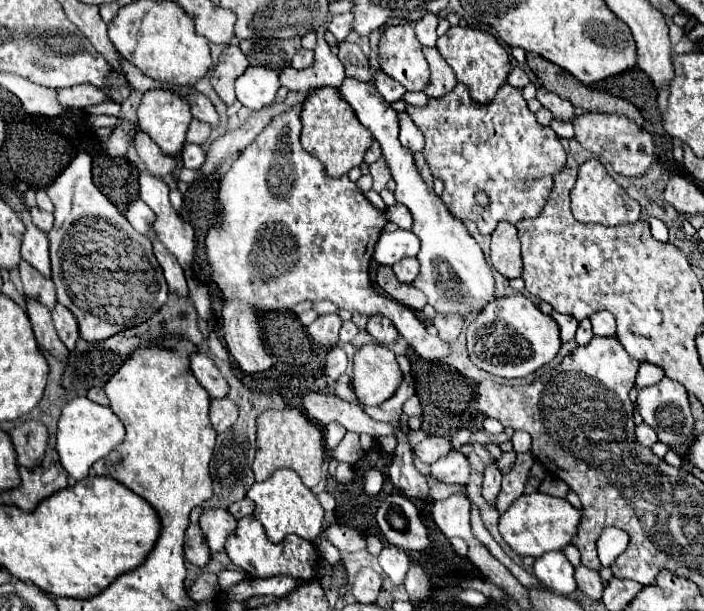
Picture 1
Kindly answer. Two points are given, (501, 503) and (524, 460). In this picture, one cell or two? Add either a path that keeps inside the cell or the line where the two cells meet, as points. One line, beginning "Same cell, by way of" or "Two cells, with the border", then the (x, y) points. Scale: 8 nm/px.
Same cell, by way of (509, 497)

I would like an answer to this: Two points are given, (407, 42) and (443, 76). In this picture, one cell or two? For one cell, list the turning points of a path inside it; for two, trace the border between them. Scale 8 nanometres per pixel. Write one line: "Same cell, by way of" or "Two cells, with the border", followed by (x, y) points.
Two cells, with the border (422, 46), (423, 55), (425, 56), (427, 63), (429, 64), (431, 72), (430, 85), (427, 85), (425, 92)

